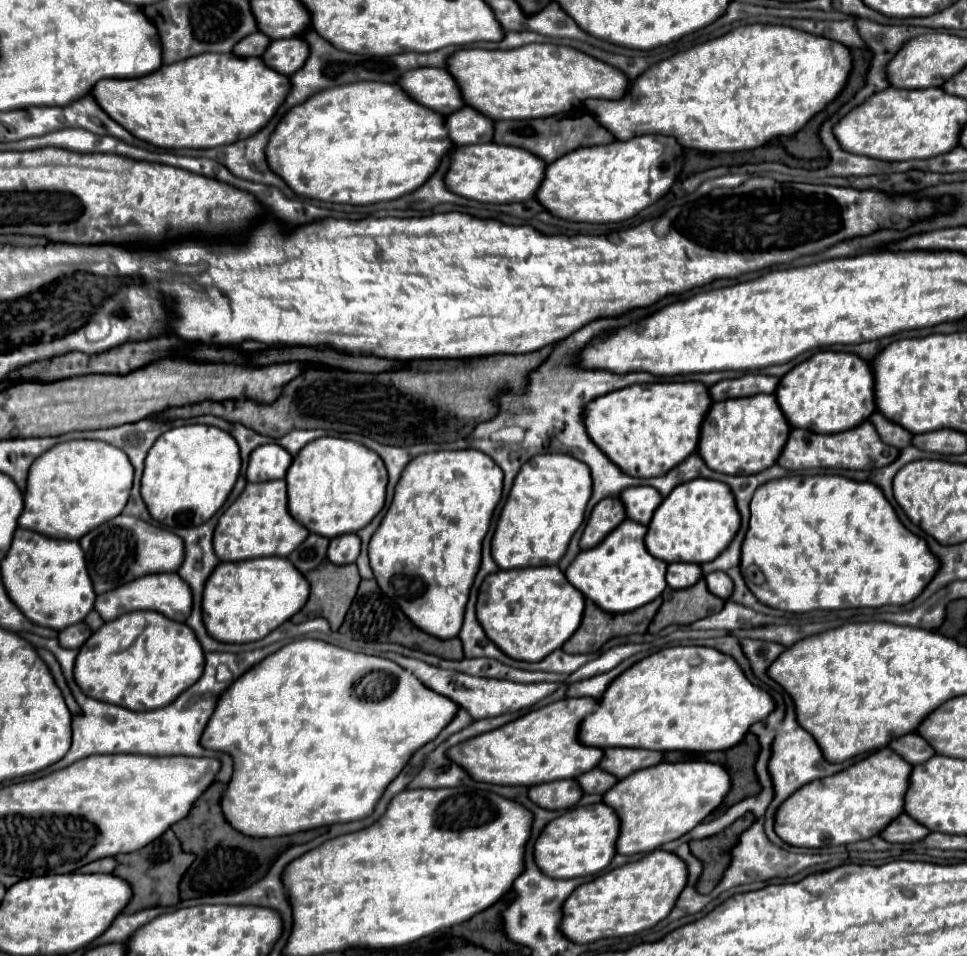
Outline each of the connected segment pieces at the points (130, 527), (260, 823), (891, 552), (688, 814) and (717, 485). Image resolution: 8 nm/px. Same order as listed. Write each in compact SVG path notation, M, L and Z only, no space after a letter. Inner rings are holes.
M120 514L90 530L78 542L86 554L88 572L96 594L108 592L110 588L126 584L128 580L136 580L138 576L154 572L176 572L178 564L182 564L182 540L176 534L134 516Z
M302 638L254 664L220 694L200 744L232 756L234 772L220 808L234 830L254 838L276 838L366 818L408 758L456 716L458 708L446 696L430 692L386 658L372 656L372 678L366 676L366 654Z
M786 476L782 480L774 480L774 482L766 482L766 484L758 486L754 492L754 498L750 502L750 512L752 512L752 516L750 516L750 526L748 526L746 538L742 542L740 568L744 570L750 564L756 564L764 572L766 582L762 586L748 584L748 588L758 598L758 602L778 608L778 610L810 612L810 610L840 610L840 608L878 608L878 606L886 606L886 604L902 606L902 604L912 602L918 596L918 592L922 592L922 588L928 584L930 576L934 574L934 568L938 566L938 560L934 560L934 556L930 556L930 552L926 552L926 542L922 538L914 536L898 520L894 508L884 498L882 490L870 482L856 482L856 480L850 480L844 476Z
M606 748L598 768L618 778L618 782L602 798L606 806L614 808L622 824L616 844L618 854L652 852L660 844L676 840L678 836L690 832L696 824L700 824L702 818L706 818L716 806L720 806L726 792L730 790L730 776L720 764L710 762L670 764L662 762L660 752L650 750Z
M694 478L676 486L656 508L644 538L646 550L664 562L704 564L714 560L740 528L740 514L726 484L710 478Z

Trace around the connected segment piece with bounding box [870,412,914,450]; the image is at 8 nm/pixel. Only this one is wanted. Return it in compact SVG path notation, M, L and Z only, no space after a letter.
M874 412L870 416L870 420L874 420L874 426L878 428L878 434L882 436L882 440L886 440L886 444L896 446L896 448L906 448L912 444L912 432L906 432L906 428L890 422L888 418L884 418L880 412Z

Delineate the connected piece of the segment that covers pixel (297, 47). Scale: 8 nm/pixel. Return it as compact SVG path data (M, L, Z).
M302 38L270 40L266 52L262 54L262 62L284 76L290 76L298 68L302 68L308 58L308 52L308 44Z

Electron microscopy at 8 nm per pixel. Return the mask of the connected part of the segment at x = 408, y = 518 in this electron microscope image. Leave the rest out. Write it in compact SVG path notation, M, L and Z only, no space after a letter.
M480 450L420 454L404 468L394 500L368 544L370 566L376 582L414 626L436 638L454 638L462 628L462 616L470 586L480 568L482 540L490 528L492 512L502 494L502 470Z

